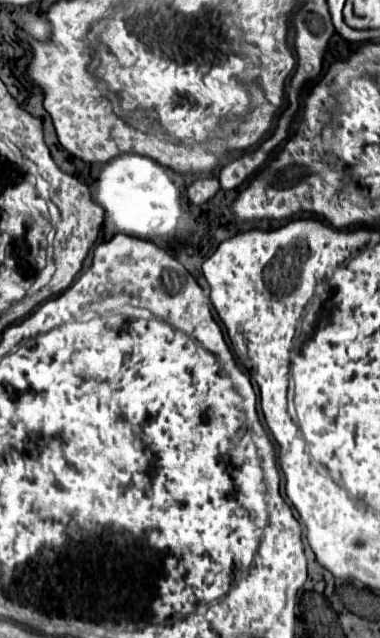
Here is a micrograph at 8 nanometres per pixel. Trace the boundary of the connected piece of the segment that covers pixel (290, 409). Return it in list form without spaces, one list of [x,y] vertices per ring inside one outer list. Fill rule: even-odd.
[[[291,367],[289,371],[289,383],[287,383],[287,413],[291,415],[293,423],[297,425],[297,431],[301,431],[301,429],[299,429],[299,417],[297,417],[297,409],[295,409],[295,383],[293,383],[293,377],[291,377]]]

